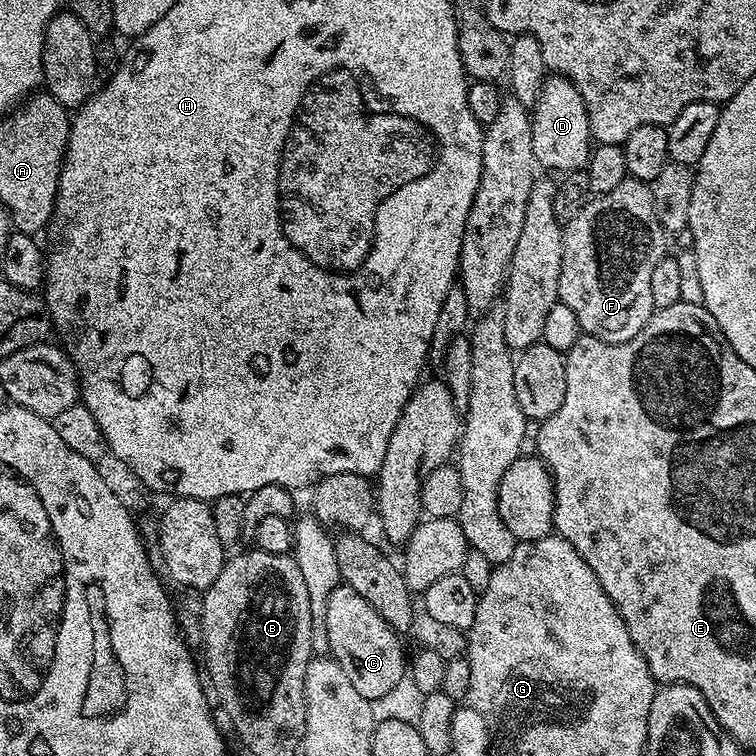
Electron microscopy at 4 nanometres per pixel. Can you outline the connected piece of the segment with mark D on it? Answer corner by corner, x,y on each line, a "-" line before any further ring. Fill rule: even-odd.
549,75
538,94
538,102
530,110
532,117
532,141
534,158
541,169
549,168
549,173
567,174
583,169
588,162
588,153
594,147
590,122
582,94
564,76

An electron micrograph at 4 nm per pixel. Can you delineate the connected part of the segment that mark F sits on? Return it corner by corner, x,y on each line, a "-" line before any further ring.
632,177
623,180
614,190
601,193
587,204
569,224
563,225
562,270
558,274
559,303
570,306
578,318
578,326
585,336
593,336
602,342
626,342
646,326
652,317
650,278
654,266
666,255
666,233
654,214
651,187

